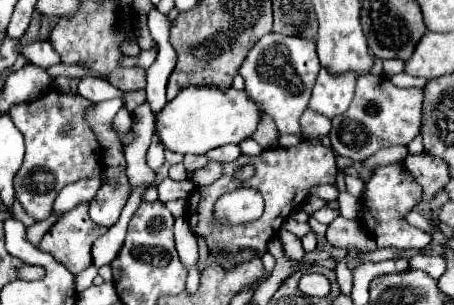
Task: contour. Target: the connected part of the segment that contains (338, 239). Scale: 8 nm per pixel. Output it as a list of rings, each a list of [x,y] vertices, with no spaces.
[[[338,216],[328,226],[326,238],[328,238],[330,244],[340,246],[340,248],[346,248],[346,246],[362,246],[366,250],[376,250],[376,242],[374,240],[368,240],[366,236],[362,236],[360,230],[358,230],[358,224],[352,222],[352,220],[346,220],[342,216]]]

